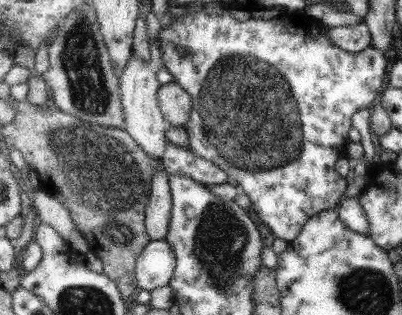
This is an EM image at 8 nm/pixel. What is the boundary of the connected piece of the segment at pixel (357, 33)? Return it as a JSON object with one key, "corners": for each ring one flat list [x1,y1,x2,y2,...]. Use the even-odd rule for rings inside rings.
{"corners":[[366,24,327,27,328,39,345,52,362,53,372,46,372,36]]}

